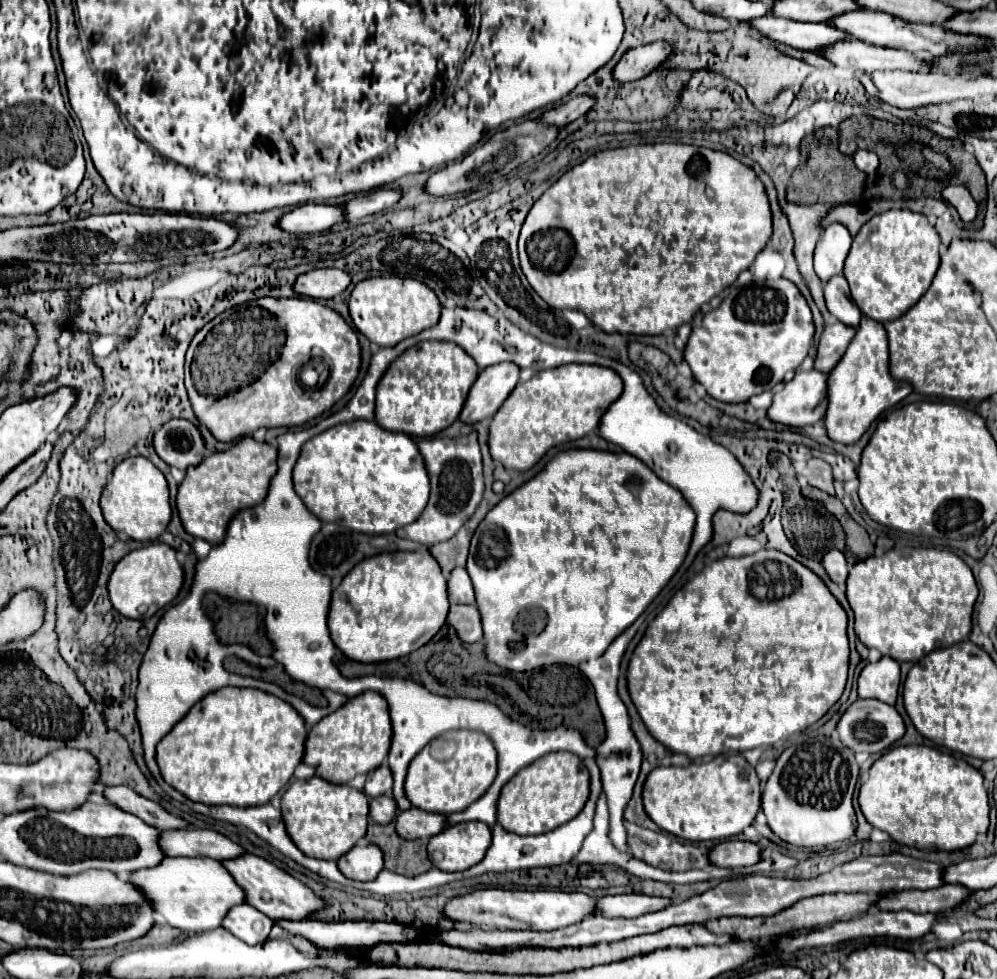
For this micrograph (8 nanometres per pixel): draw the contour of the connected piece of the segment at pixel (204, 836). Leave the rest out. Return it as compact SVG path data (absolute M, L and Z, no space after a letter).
M176 830L162 832L160 846L166 856L190 856L190 858L216 858L216 860L234 860L246 850L214 830Z

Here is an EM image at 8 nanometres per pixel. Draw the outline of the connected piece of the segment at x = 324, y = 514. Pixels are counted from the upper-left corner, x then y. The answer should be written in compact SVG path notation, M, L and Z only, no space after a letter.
M352 420L328 428L302 446L300 458L294 466L294 490L322 522L344 524L366 534L388 534L412 524L424 512L430 496L430 478L426 462L418 452L414 440L402 432L390 432L372 420Z

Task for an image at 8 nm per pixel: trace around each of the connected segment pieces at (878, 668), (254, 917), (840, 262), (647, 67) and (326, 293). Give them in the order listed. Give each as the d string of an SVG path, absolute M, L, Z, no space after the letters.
M882 656L878 662L864 666L858 678L860 698L876 698L886 704L894 704L900 688L900 664L890 656Z
M238 904L236 908L232 908L232 912L228 912L222 924L222 928L232 932L236 938L244 940L246 944L264 942L272 926L274 922L268 916L260 914L256 908L252 908L250 904Z
M830 224L824 228L814 250L814 270L822 282L828 282L832 276L842 274L850 246L852 236L844 224Z
M656 40L652 44L632 48L616 64L614 78L618 82L640 80L642 76L654 72L660 64L668 62L672 56L674 56L674 46L664 42L664 40Z
M318 268L298 276L294 290L300 296L310 298L334 298L342 294L350 284L350 274L338 268Z

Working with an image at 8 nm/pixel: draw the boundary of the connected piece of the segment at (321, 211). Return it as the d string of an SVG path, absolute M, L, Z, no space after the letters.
M306 204L298 206L280 220L280 228L286 232L298 232L298 234L312 234L312 232L324 232L340 222L344 222L346 212L340 208L340 204Z

